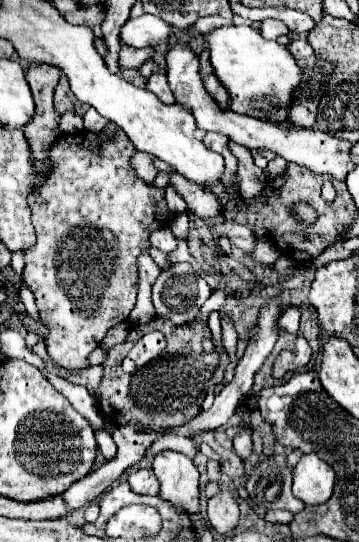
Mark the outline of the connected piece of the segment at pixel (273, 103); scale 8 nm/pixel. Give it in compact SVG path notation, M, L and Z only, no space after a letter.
M232 25L232 27L214 29L206 37L206 43L208 43L208 49L210 49L210 61L212 61L214 73L218 75L222 85L228 89L228 93L230 93L230 109L234 113L250 115L250 117L256 117L260 121L272 121L272 123L278 123L278 125L292 127L292 123L288 121L288 111L290 111L290 105L292 105L294 89L302 81L302 69L294 61L288 47L284 47L284 45L280 45L276 41L266 41L250 25Z

